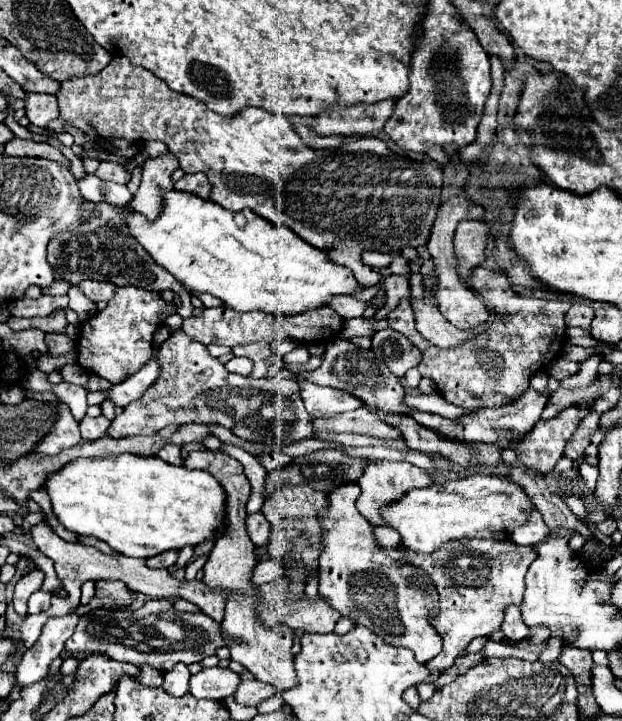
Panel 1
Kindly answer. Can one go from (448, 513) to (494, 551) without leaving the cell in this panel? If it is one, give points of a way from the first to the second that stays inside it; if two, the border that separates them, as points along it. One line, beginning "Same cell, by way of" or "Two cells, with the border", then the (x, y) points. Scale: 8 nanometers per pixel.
Two cells, with the border (400, 545), (403, 545), (412, 553), (432, 554), (442, 549), (443, 546), (459, 541), (461, 538), (495, 539), (496, 541), (509, 540)

